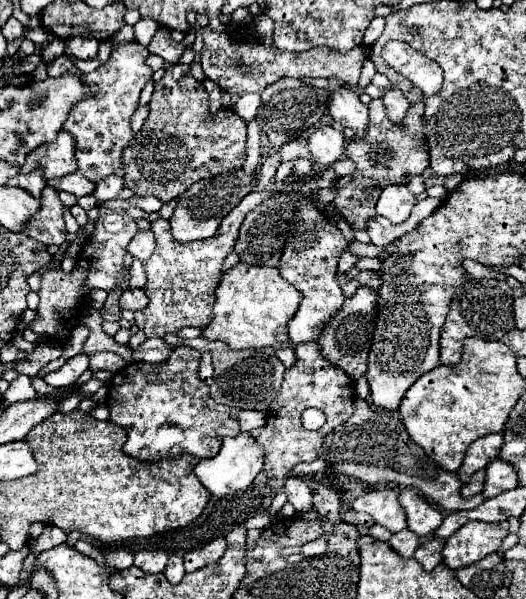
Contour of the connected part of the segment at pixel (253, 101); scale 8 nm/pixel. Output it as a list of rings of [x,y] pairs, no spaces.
[[[243,94],[243,98],[233,106],[235,114],[243,120],[253,120],[255,114],[257,114],[257,108],[259,108],[259,96],[257,94]]]

